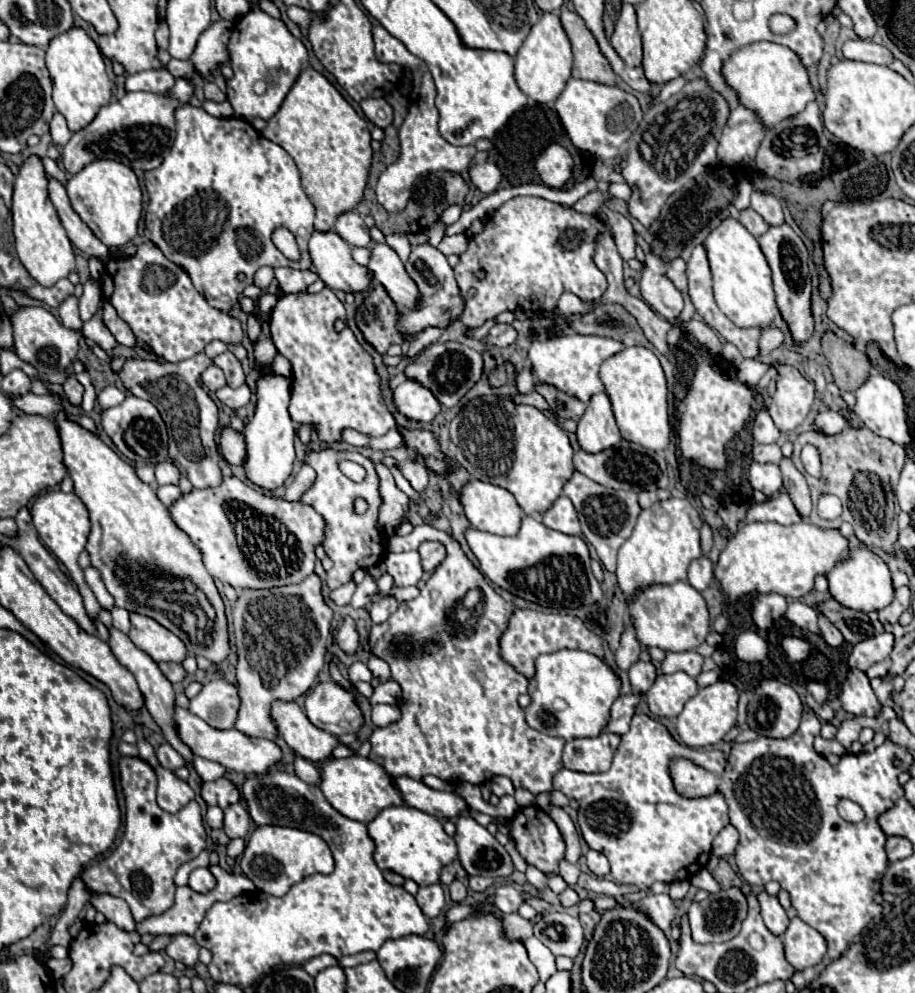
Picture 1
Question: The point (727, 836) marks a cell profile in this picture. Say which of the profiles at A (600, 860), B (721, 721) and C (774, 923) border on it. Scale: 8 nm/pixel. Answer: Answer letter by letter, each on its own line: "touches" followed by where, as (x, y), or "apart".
A: apart
B: apart
C: apart

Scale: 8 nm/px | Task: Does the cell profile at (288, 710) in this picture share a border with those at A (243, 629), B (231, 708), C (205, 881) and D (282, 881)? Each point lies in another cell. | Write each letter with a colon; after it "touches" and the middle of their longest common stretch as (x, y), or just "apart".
A: touches (271, 713)
B: apart
C: apart
D: apart

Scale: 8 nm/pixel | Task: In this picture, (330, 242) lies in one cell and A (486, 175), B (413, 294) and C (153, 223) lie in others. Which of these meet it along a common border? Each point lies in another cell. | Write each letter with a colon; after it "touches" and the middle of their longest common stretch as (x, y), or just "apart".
A: apart
B: touches (371, 272)
C: touches (308, 250)

